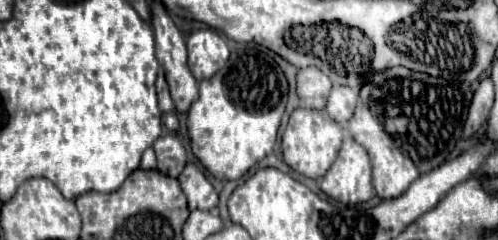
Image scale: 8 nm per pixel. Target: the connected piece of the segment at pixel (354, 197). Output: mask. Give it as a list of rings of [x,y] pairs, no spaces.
[[[345,137],[335,163],[321,181],[321,189],[312,179],[309,181],[309,186],[305,187],[309,187],[313,193],[320,194],[319,197],[325,193],[341,203],[361,203],[369,201],[373,195],[367,151],[353,137]]]

